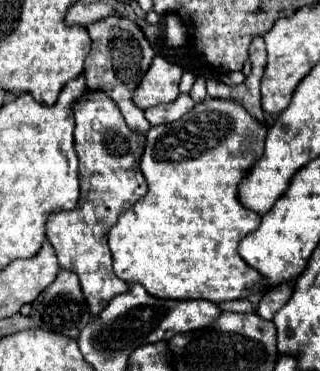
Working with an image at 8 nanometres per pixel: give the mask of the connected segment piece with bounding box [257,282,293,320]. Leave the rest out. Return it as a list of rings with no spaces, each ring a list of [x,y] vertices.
[[[283,282],[279,286],[273,286],[271,292],[265,292],[261,302],[259,302],[259,308],[257,308],[257,314],[261,318],[267,318],[267,320],[273,320],[275,312],[287,304],[287,300],[291,298],[291,292],[293,292],[293,282]]]

